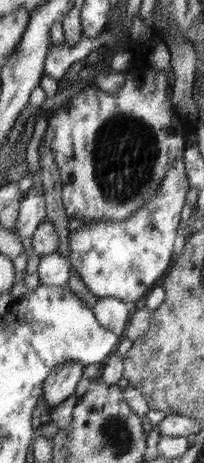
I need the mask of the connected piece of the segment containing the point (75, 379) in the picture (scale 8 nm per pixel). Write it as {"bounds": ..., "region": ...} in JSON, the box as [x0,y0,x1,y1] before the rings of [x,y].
{"bounds":[43,362,83,409],"region":[[[65,362],[65,364],[59,364],[44,380],[43,398],[47,400],[49,409],[59,406],[61,401],[67,400],[75,393],[77,384],[82,378],[83,368],[81,362]]]}

